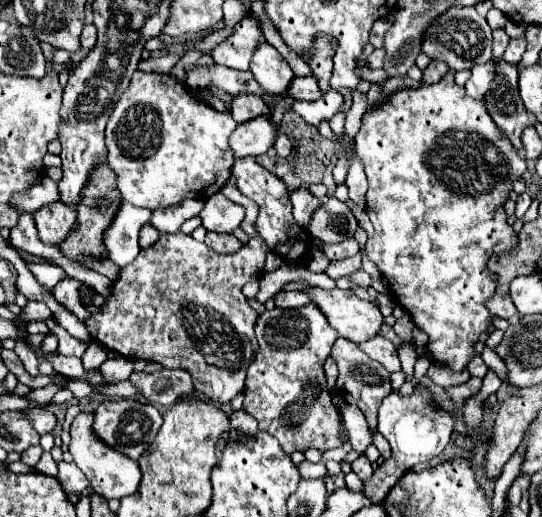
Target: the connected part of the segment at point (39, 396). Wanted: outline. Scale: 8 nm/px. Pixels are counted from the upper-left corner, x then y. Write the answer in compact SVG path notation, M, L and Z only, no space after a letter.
M48 385L48 387L44 387L44 389L32 389L28 395L24 395L24 399L28 399L28 401L34 401L34 403L48 403L50 399L52 399L52 395L56 393L56 391L60 391L62 387L58 387L58 385Z

